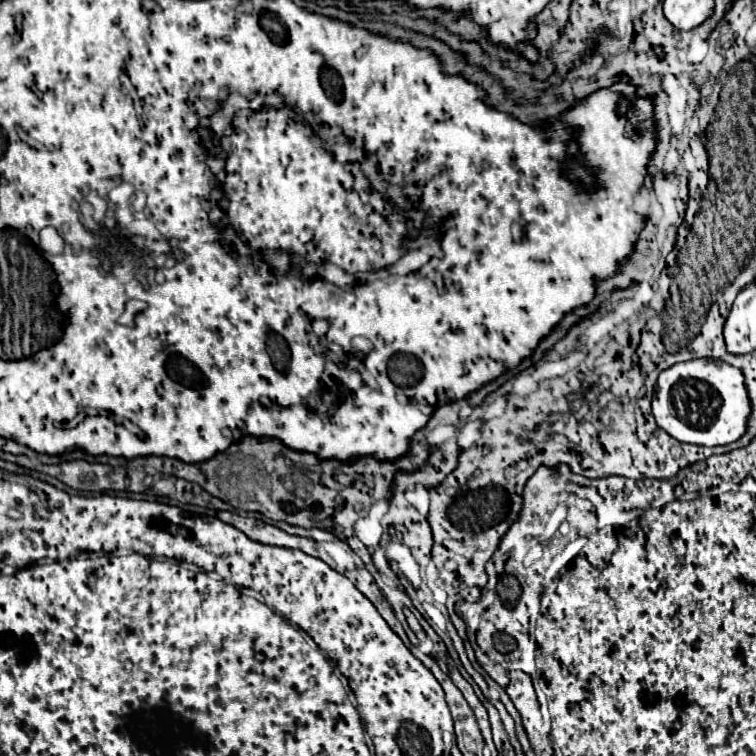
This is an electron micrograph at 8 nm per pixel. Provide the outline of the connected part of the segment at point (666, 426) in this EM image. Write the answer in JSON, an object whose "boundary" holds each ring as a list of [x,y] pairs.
{"boundary":[[[692,359],[674,363],[658,375],[652,397],[652,415],[656,425],[680,443],[726,445],[740,439],[748,421],[748,393],[744,377],[736,367],[714,359]]]}

